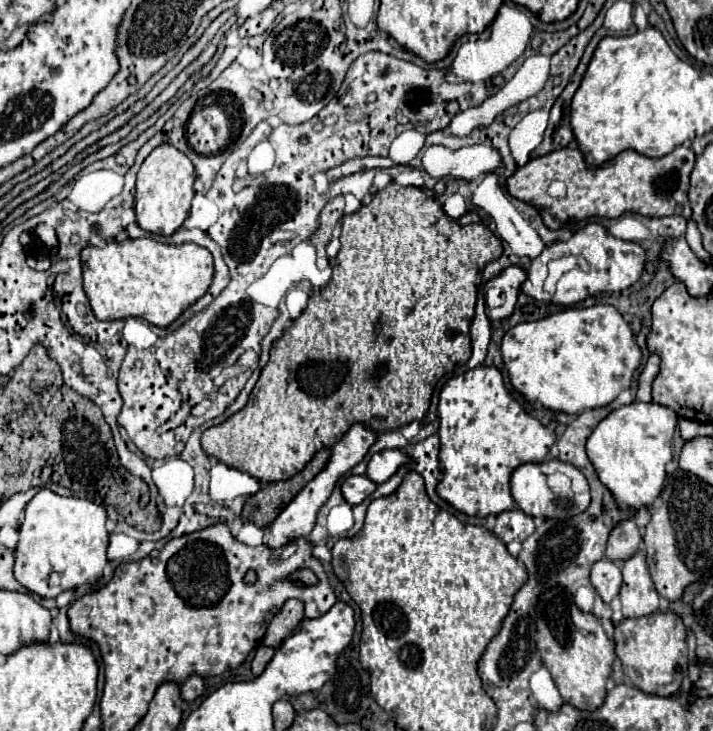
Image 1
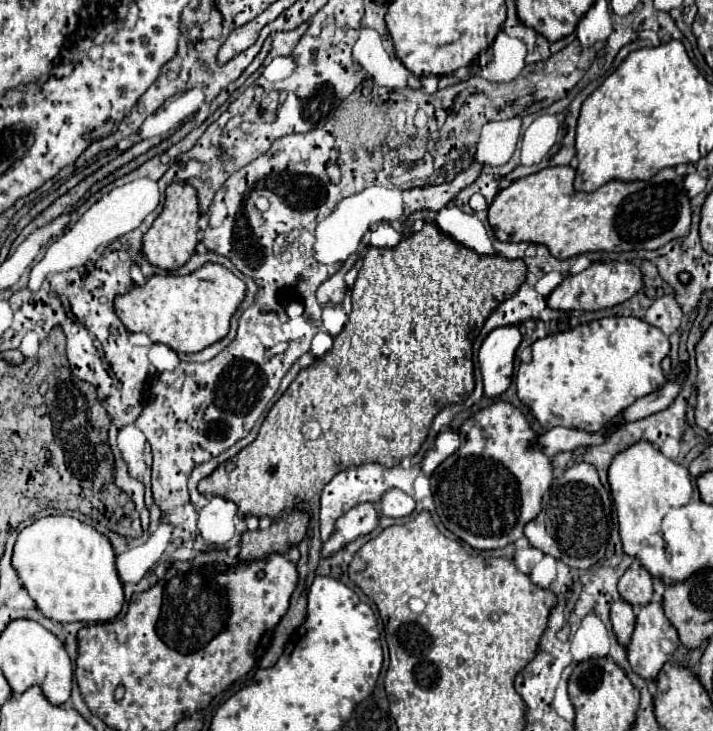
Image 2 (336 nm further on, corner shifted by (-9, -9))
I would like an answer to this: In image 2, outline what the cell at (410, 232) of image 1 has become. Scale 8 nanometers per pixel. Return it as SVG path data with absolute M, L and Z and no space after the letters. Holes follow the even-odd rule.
M425 223L421 231L411 233L409 237L403 237L401 243L399 243L397 247L393 247L393 249L369 247L367 255L363 257L363 263L361 263L357 281L355 281L355 285L351 287L353 311L351 311L349 321L345 323L343 331L341 331L339 335L333 337L333 347L331 347L323 357L315 359L315 363L313 363L311 367L299 371L299 375L297 375L295 381L289 385L289 389L277 399L277 403L275 403L275 405L271 407L271 411L267 413L265 421L261 423L261 429L259 429L257 439L255 439L251 445L243 447L233 459L221 463L221 465L217 467L217 473L213 471L209 477L205 477L205 479L199 481L199 491L201 491L201 493L205 493L205 495L209 495L209 493L211 493L211 495L221 495L221 497L225 497L225 499L229 499L229 501L235 501L235 503L239 505L239 511L241 511L243 515L257 515L257 517L267 515L267 517L275 519L281 511L289 511L289 509L296 507L302 511L307 511L310 516L308 526L309 533L307 532L305 538L298 544L298 549L300 551L300 559L297 562L299 585L297 585L297 589L295 589L295 593L293 593L293 597L291 597L291 607L289 607L289 611L283 615L283 619L281 619L279 625L277 625L277 631L275 631L275 635L273 635L273 641L271 641L269 651L267 651L267 653L263 655L263 659L259 661L259 667L261 667L261 669L273 667L273 665L277 663L277 659L281 657L283 647L285 647L289 635L291 635L291 633L305 621L305 617L307 617L307 593L309 593L309 587L311 587L311 583L313 583L313 579L315 579L315 569L317 569L319 559L321 559L320 550L322 541L319 532L321 489L323 489L339 471L347 469L349 465L361 465L361 463L375 461L375 463L381 463L381 465L385 465L385 467L391 467L391 465L399 463L403 457L415 455L415 453L421 449L421 443L425 441L425 437L427 437L427 433L429 433L429 427L431 427L433 417L435 417L445 405L465 401L465 399L469 397L469 393L473 391L473 387L475 387L475 379L473 379L473 351L471 351L471 349L473 349L473 341L475 341L477 335L481 333L483 323L485 323L485 319L491 315L491 311L493 311L499 303L503 303L507 297L511 297L511 295L521 287L521 283L525 281L525 271L527 271L527 267L525 267L523 259L511 259L511 261L509 261L509 259L503 257L503 255L479 255L479 253L475 253L473 249L467 249L467 247L463 247L463 245L457 245L457 241L453 241L451 237L445 237L445 233L441 233L441 229L437 229L437 225L433 225L433 223ZM307 419L317 419L317 421L321 423L323 433L321 433L321 437L315 439L315 441L307 441L307 439L301 435L301 425L303 425L303 421L307 421Z

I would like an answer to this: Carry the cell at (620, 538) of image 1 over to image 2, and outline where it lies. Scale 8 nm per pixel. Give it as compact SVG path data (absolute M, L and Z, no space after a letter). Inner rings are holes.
M633 561L631 567L619 579L619 595L631 605L645 605L653 597L651 575L639 561Z

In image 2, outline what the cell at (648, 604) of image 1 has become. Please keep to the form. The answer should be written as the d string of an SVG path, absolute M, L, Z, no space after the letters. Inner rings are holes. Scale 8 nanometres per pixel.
M647 603L639 609L637 613L637 621L635 621L635 631L631 635L631 641L627 645L627 657L629 657L629 663L633 667L633 671L637 675L641 675L643 679L653 679L659 669L671 661L673 657L673 651L677 649L677 631L675 627L671 625L671 621L665 617L663 613L663 605L661 603Z

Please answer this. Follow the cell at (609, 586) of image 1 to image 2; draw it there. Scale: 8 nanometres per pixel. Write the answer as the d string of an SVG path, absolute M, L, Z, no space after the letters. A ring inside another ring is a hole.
M619 599L611 605L611 625L613 625L613 631L619 639L619 643L627 645L629 639L631 639L631 633L635 629L635 611L633 611L633 605Z

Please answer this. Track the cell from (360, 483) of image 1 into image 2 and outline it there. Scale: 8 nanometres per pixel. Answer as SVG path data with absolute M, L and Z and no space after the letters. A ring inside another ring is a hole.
M389 489L383 493L379 507L381 507L381 513L387 517L405 517L413 513L415 501L413 497L401 493L399 489Z

